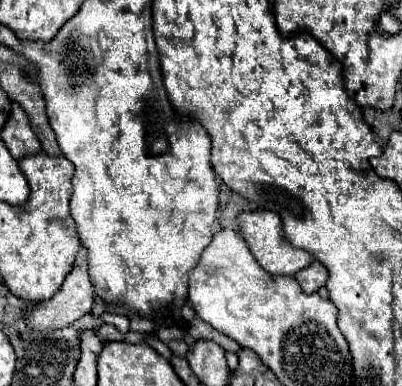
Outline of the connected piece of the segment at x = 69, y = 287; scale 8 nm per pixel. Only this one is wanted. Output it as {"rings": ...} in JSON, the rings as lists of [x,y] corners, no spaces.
{"rings":[[[85,246],[79,248],[77,252],[77,258],[75,258],[75,266],[73,270],[69,272],[69,276],[65,278],[61,290],[47,302],[39,302],[37,308],[27,314],[29,318],[29,326],[33,330],[41,330],[41,332],[47,332],[47,330],[57,330],[57,328],[65,328],[69,324],[73,324],[75,320],[79,320],[83,314],[91,312],[93,308],[93,300],[95,300],[95,290],[93,290],[93,282],[89,278],[89,264],[87,264],[87,250]]]}

